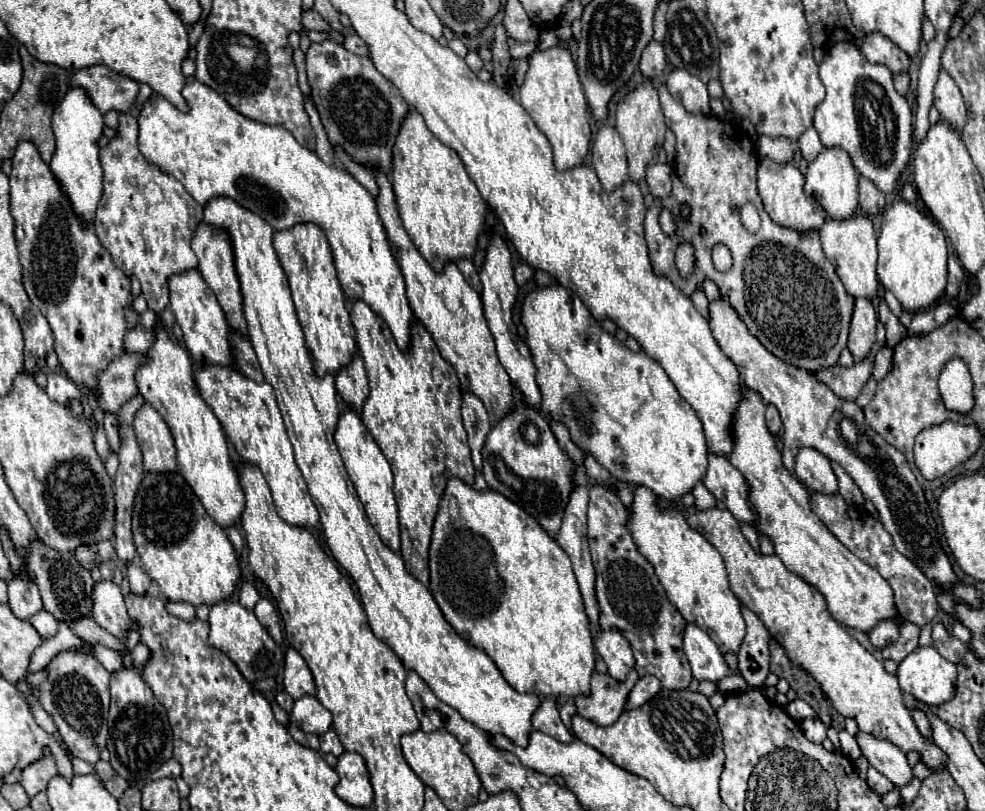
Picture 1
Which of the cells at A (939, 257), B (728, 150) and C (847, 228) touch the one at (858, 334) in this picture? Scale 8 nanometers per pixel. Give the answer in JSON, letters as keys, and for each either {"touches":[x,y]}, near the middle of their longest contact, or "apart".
{"A":"apart","B":{"touches":[850,323]},"C":{"touches":[864,297]}}

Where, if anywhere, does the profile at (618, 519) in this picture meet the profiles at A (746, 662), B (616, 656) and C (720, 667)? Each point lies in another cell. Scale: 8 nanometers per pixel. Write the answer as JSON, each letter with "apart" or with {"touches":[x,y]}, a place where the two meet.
{"A":"apart","B":{"touches":[625,639]},"C":{"touches":[685,654]}}

